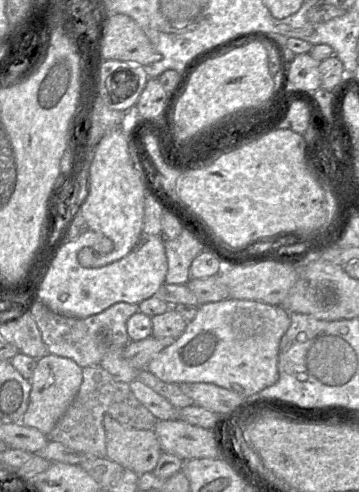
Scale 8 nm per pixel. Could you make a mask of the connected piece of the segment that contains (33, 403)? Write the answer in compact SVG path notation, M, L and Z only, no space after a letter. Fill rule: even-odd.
M47 353L37 360L37 366L30 379L29 405L20 422L48 435L76 397L82 381L82 368L75 361Z

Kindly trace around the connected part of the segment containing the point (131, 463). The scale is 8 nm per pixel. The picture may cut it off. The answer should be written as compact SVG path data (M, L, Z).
M106 415L106 457L139 476L152 472L162 453L154 430L137 430Z

